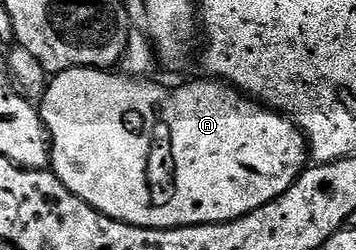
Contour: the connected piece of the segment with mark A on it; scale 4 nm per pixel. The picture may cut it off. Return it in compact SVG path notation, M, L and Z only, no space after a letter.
M65 70L65 71L63 71L63 73L62 73L62 74L54 74L54 75L52 75L52 78L51 78L51 81L50 81L50 82L49 82L49 83L48 83L48 85L46 85L46 87L45 87L45 89L44 89L44 91L43 91L43 93L42 93L42 94L41 94L41 95L40 95L40 98L39 98L39 113L40 113L40 115L41 115L41 120L42 120L42 122L44 122L44 124L45 124L45 129L46 129L46 130L48 130L48 132L49 132L49 136L50 136L50 139L51 139L51 170L52 170L52 173L54 173L54 174L56 174L56 175L57 175L57 179L59 179L59 180L60 180L60 182L61 182L61 183L62 183L62 184L63 184L63 185L64 185L64 186L66 186L66 187L67 187L67 188L68 188L68 190L69 190L69 191L70 191L70 192L71 192L71 193L72 193L72 194L74 194L74 195L75 195L75 196L79 196L79 197L80 197L80 198L81 198L81 199L83 199L83 200L84 200L84 202L86 202L86 203L87 203L87 204L91 204L91 205L92 205L92 206L93 206L93 207L95 207L95 208L96 208L96 209L97 209L97 210L98 210L98 212L99 212L99 213L100 213L100 214L105 214L105 215L107 215L107 216L108 216L108 218L118 218L118 220L120 220L120 222L126 222L126 223L127 223L127 224L131 224L131 225L132 225L132 226L146 226L146 227L147 227L147 228L151 228L151 229L152 229L152 230L174 230L174 229L175 229L175 227L176 227L176 226L198 226L198 225L199 225L199 224L211 224L211 223L212 223L212 222L233 222L233 221L234 221L234 220L236 220L236 219L237 219L237 218L241 218L241 217L243 217L243 216L244 216L244 214L249 214L249 213L250 213L250 212L251 212L251 211L252 211L252 210L258 210L258 209L259 209L259 208L263 208L263 207L264 207L264 206L266 206L266 205L267 205L267 203L268 203L268 202L270 202L270 201L271 201L271 200L275 200L275 199L276 199L276 198L278 198L278 196L279 196L279 195L281 195L281 194L282 194L282 193L283 193L283 192L287 192L287 188L291 188L291 187L292 187L292 186L294 186L294 185L295 185L295 183L296 183L296 182L297 182L297 178L298 178L298 177L299 177L299 175L300 175L300 174L301 174L301 173L303 173L303 171L305 171L305 170L306 170L306 169L307 169L307 167L308 167L308 166L309 166L309 165L310 165L310 162L311 162L311 159L310 159L310 157L309 157L309 143L308 143L308 142L306 142L306 141L305 141L305 133L303 133L303 131L301 131L301 129L300 129L300 128L299 128L299 127L298 127L298 126L297 126L297 125L295 125L295 123L294 123L294 122L293 122L293 121L291 121L291 120L290 120L290 119L289 119L289 118L287 118L287 117L285 117L285 115L284 115L284 114L282 114L282 113L280 113L280 112L278 112L278 111L275 111L275 110L271 110L271 109L268 109L268 108L266 108L266 107L265 107L265 106L264 106L264 105L262 105L262 103L260 103L260 102L258 102L258 101L256 101L256 100L254 100L254 99L252 99L252 98L250 98L250 97L248 97L248 96L246 96L246 95L244 95L244 94L242 94L242 93L241 93L241 91L240 91L240 90L234 90L234 89L233 89L233 87L232 87L232 86L230 86L230 85L229 85L229 83L228 83L228 82L223 82L223 81L220 81L220 80L204 80L204 81L205 81L205 82L189 82L189 83L187 83L187 84L186 84L186 86L177 86L177 87L175 87L175 88L174 88L174 90L172 90L172 88L171 88L171 87L169 87L169 86L160 86L160 84L159 84L159 83L157 83L157 82L145 82L145 81L149 81L149 80L142 80L142 79L141 79L141 78L140 78L140 77L137 77L137 76L122 76L122 75L121 75L121 74L120 74L120 73L118 73L118 74L119 74L119 75L117 75L117 74L113 74L113 73L117 73L117 72L110 72L110 71L109 71L109 70Z

